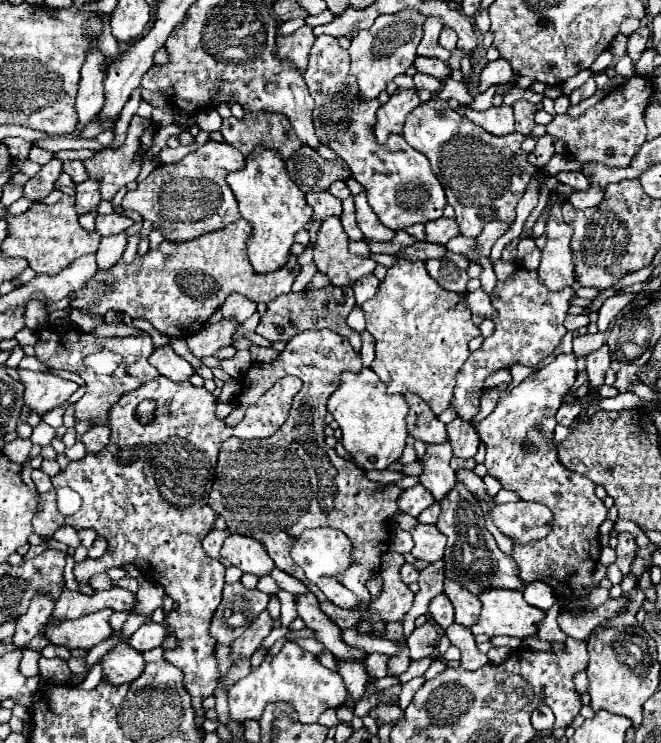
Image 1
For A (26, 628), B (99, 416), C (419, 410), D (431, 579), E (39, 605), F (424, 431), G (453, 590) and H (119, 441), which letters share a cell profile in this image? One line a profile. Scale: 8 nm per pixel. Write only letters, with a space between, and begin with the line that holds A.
A E
B
C F
D
G
H

